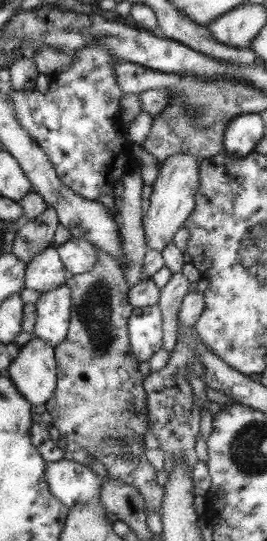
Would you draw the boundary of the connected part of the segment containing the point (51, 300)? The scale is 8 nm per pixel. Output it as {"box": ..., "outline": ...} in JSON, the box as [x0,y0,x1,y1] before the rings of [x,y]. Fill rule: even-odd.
{"box":[33,284,71,347],"outline":[[[61,284],[49,291],[44,291],[35,306],[33,335],[55,347],[67,335],[71,304],[69,288]]]}

